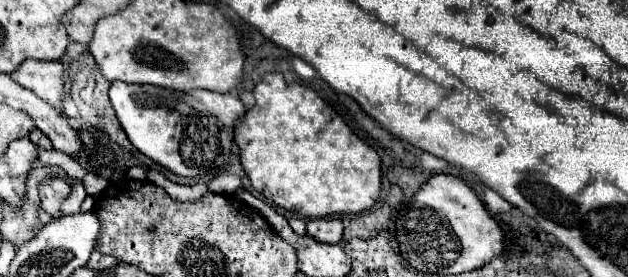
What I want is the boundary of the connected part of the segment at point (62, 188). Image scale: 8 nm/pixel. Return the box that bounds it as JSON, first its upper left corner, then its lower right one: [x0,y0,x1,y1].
[39,179,71,219]

